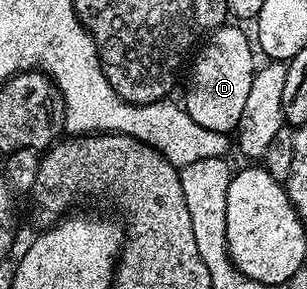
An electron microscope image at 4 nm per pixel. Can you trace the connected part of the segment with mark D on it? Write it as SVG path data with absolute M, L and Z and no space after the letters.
M225 24L209 34L196 53L183 107L188 115L216 133L232 133L242 117L244 103L257 69L246 34L235 24Z

